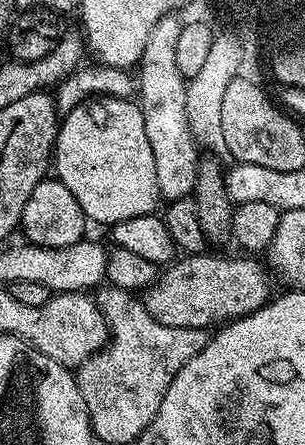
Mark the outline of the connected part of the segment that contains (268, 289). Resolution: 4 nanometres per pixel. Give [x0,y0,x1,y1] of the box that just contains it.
[143,254,273,328]

